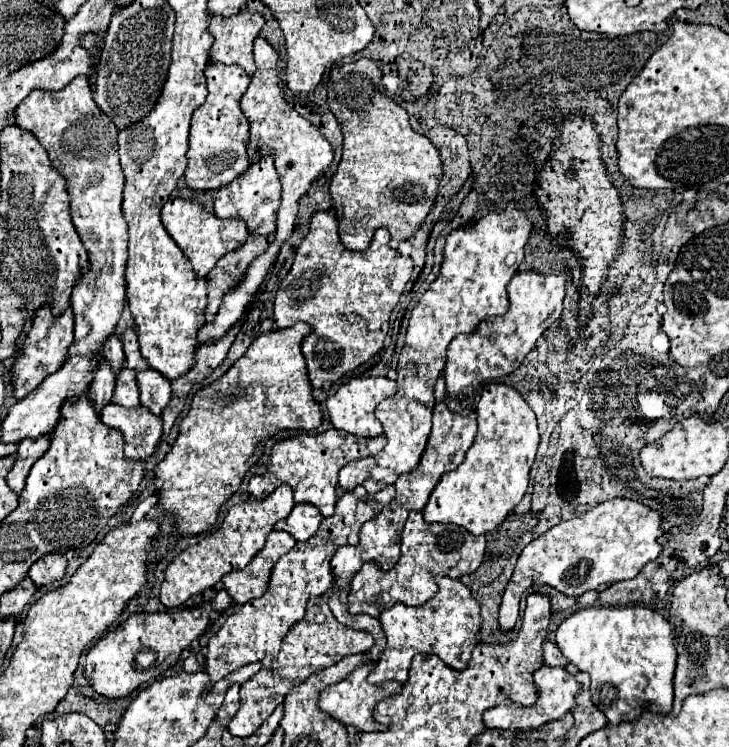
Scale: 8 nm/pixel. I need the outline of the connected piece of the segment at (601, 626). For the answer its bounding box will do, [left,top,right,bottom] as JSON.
[556,606,676,724]

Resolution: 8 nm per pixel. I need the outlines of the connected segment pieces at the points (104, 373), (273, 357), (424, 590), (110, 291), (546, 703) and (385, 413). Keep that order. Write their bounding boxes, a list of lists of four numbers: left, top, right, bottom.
[[90,358,116,412],[154,322,322,536],[348,512,486,618],[16,76,128,356],[484,666,580,730],[340,200,532,494]]

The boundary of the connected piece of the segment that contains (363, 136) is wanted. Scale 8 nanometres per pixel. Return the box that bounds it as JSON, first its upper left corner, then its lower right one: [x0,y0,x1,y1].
[328,58,442,250]

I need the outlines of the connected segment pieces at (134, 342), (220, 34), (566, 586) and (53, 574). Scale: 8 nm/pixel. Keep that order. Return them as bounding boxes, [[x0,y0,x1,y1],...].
[[122,328,148,370],[208,10,264,76],[500,498,662,630],[28,552,66,586]]

